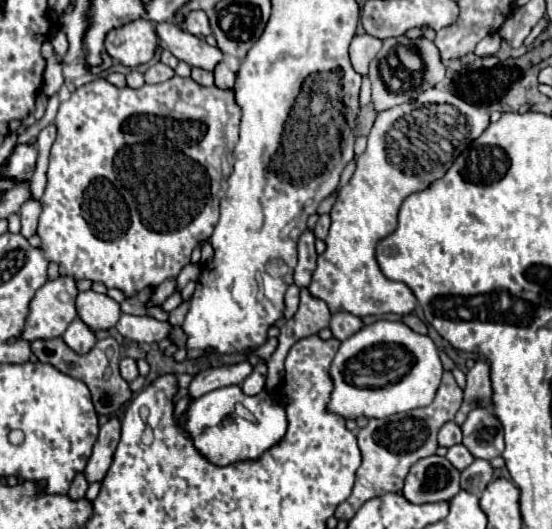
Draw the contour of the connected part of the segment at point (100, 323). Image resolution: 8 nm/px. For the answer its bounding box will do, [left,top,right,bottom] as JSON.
[76,289,120,329]

